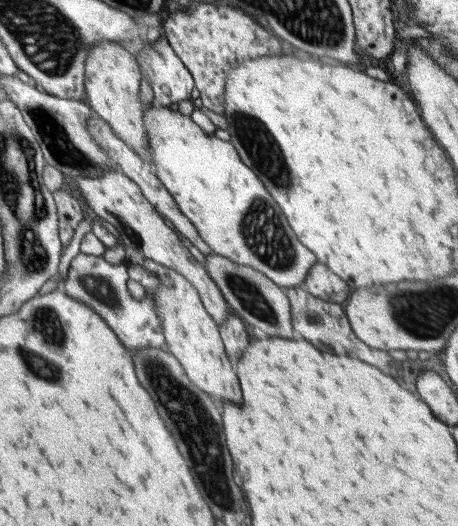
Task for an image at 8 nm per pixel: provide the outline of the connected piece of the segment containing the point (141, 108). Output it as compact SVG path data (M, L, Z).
M101 40L93 44L85 62L84 101L91 111L100 116L128 147L140 156L150 160L148 132L144 128L144 111L152 104L144 104L140 99L140 82L143 74L138 61L118 42Z

